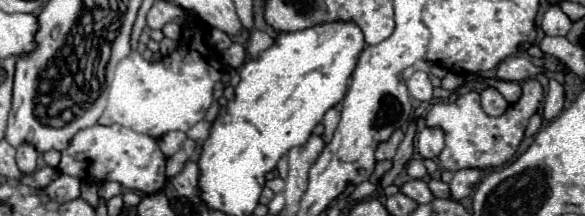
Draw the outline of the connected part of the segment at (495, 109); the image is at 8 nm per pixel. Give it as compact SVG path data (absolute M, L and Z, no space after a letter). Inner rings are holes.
M486 88L482 92L482 108L488 116L502 116L508 108L508 102L496 88Z

